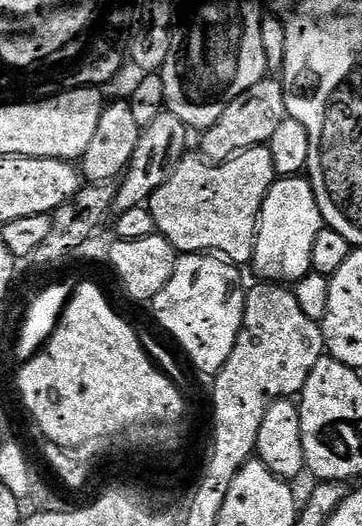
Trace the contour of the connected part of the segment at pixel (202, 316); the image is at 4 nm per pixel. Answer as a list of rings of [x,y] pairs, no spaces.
[[[185,253],[177,256],[174,275],[162,291],[152,298],[150,308],[156,316],[156,321],[188,352],[192,365],[200,373],[215,375],[230,359],[230,351],[234,351],[234,343],[240,334],[242,319],[244,318],[244,298],[246,284],[240,278],[241,270],[233,262],[220,255],[206,253]]]

